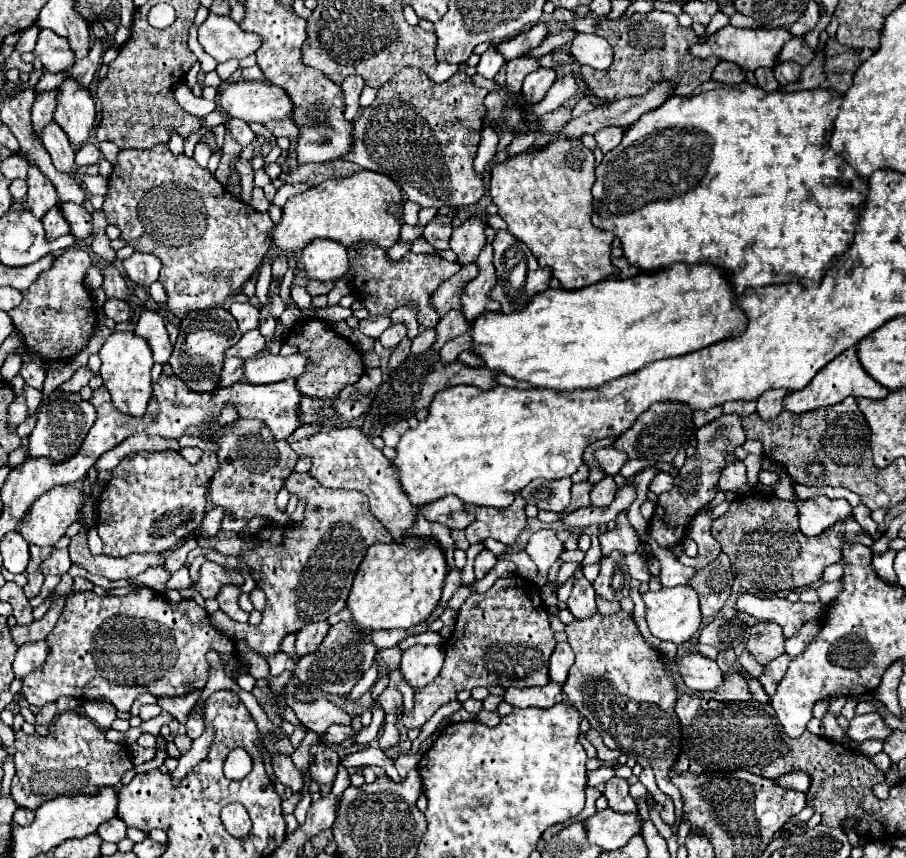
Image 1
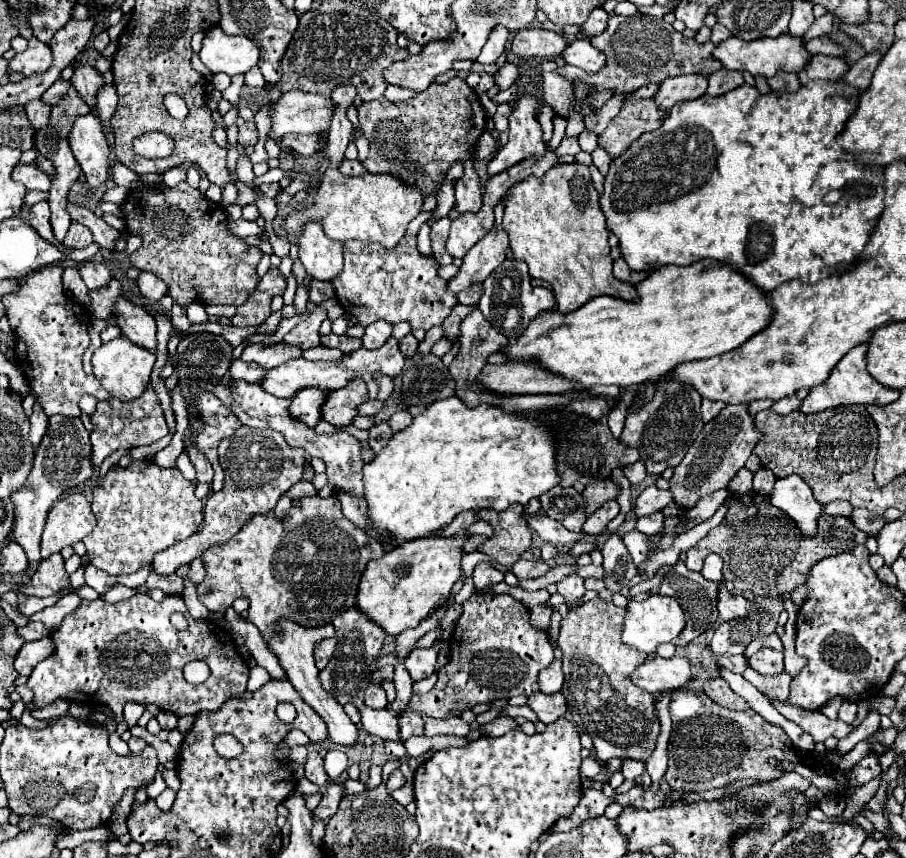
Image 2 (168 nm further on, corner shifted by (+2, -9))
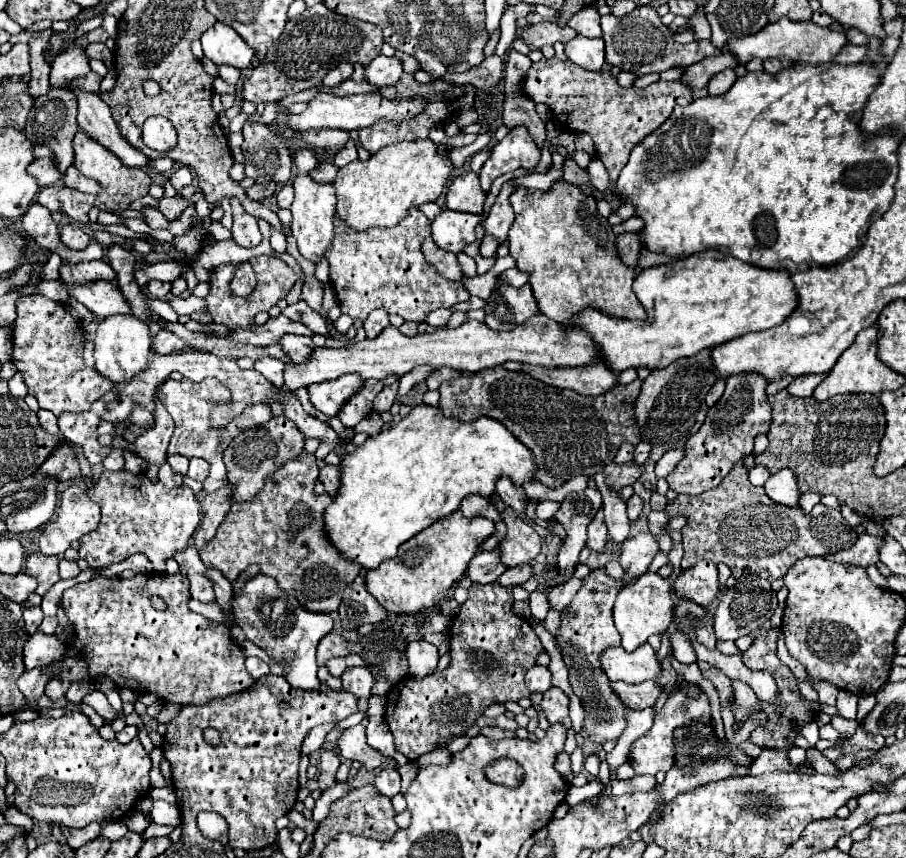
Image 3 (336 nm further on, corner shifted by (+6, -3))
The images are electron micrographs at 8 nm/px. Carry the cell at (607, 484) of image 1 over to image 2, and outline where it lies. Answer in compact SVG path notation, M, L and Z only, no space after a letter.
M616 500L606 502L602 508L598 508L594 514L588 516L588 520L586 520L586 524L584 524L584 532L586 532L588 536L600 536L600 534L606 530L608 522L610 522L618 512L620 512L620 506L618 506Z

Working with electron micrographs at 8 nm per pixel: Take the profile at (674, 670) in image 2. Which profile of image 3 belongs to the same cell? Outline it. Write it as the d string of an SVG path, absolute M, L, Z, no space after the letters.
M646 642L640 648L636 648L634 652L626 652L624 648L610 648L602 654L602 668L606 670L610 680L622 680L622 682L630 682L630 684L640 684L646 680L658 680L662 676L662 664L658 660L658 654L654 652L654 648Z

